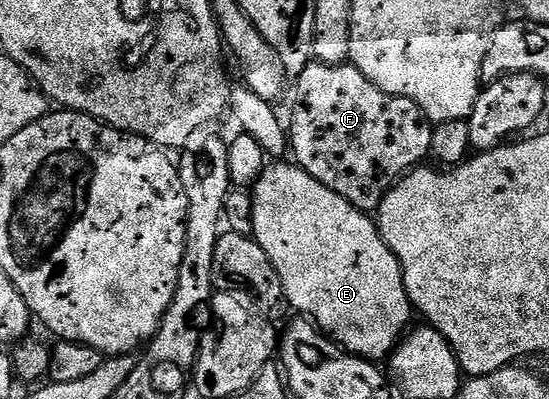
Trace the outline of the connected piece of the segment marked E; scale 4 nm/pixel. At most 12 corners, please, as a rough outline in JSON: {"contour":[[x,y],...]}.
{"contour":[[301,167],[251,187],[285,299],[388,360],[415,315],[366,212]]}

